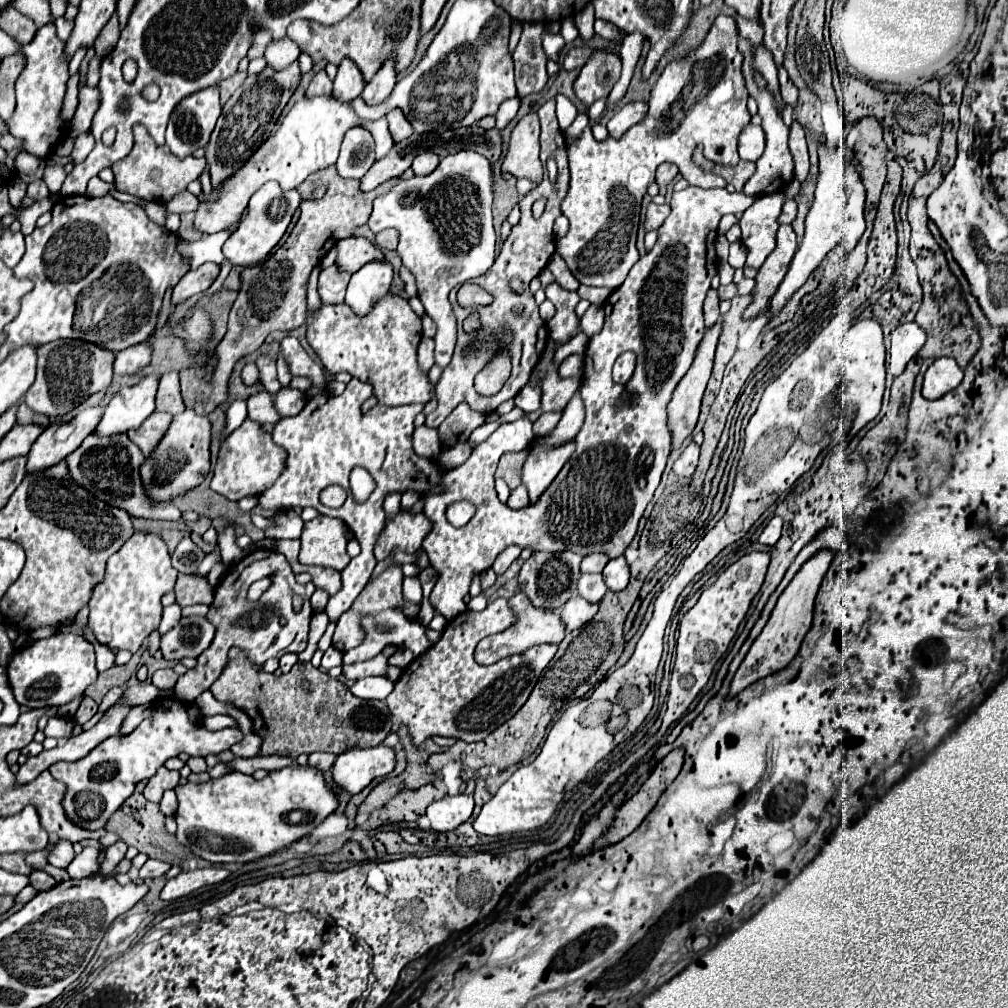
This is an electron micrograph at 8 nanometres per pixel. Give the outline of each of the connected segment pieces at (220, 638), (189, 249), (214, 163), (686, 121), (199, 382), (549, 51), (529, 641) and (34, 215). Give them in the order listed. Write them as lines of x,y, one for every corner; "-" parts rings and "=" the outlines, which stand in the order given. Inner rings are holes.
257,548
249,552
237,566
233,566
227,572
227,578
221,580
221,584
215,590
213,606
207,614
207,618
215,624
217,634
211,646
197,658
197,668
189,670
187,674
179,676
175,694
183,702
193,702
201,692
209,690
209,686
219,678
219,674
225,668
227,652
231,646
239,646
249,654
249,660
255,664
265,664
269,658
279,658
287,652
303,652
307,646
307,634
309,634
309,622
313,616
309,598
315,592
315,586
309,584
297,584
295,574
291,572
289,562
285,562
285,556
279,552
271,552
265,548
-
271,578
271,586
263,592
263,596
257,602
247,600
247,590
255,580
-
293,596
303,596
303,606
299,612
293,610
=
219,232
219,234
205,236
197,242
185,242
183,240
183,248
179,248
179,252
191,260
191,268
199,268
201,264
207,262
221,264
225,260
223,244
227,238
229,238
227,232
=
295,60
291,66
283,70
273,70
271,66
267,66
261,74
247,76
245,82
235,90
235,94
223,106
221,118
217,120
217,126
205,148
213,186
219,186
237,168
241,168
249,160
249,156
257,150
257,146
265,142
265,138
273,132
275,122
279,120
285,104
299,86
299,80
301,80
301,68
299,62
=
721,14
715,18
713,26
709,28
701,46
697,46
691,54
683,58
675,58
669,62
661,74
661,80
655,82
651,88
649,98
649,112
643,122
631,126
621,138
607,136
607,140
597,142
591,136
591,128
587,126
579,138
567,144
567,158
569,158
569,192
561,202
561,212
569,220
569,230
563,238
555,240
555,252
565,260
571,274
585,286
605,286
615,290
627,278
631,266
639,260
635,248
635,236
639,226
639,210
641,198
647,192
647,186
655,182
655,170
663,162
671,162
678,167
683,178
699,188
719,188
727,186
727,182
717,176
715,172
705,172
693,162
693,152
697,146
703,148
703,156
713,164
729,166
739,162
737,154
737,138
743,126
751,120
747,112
747,86
743,78
743,54
737,48
739,34
737,24
733,18
733,36
729,36
729,16
=
329,166
325,170
313,172
297,188
303,196
309,196
319,186
327,186
327,192
319,200
305,200
301,204
299,222
295,224
293,232
277,252
273,252
265,262
243,268
239,296
229,314
229,330
223,336
223,340
217,344
217,352
215,352
217,358
211,362
211,370
209,370
211,382
207,382
203,368
201,368
201,374
199,374
199,368
181,370
181,394
187,408
193,408
197,414
213,412
221,402
227,400
227,380
231,376
235,362
241,356
247,356
249,352
257,350
271,332
295,330
305,322
307,282
309,282
311,270
327,254
327,248
333,248
341,238
353,236
355,228
367,224
371,214
371,202
377,198
377,194
391,188
395,180
397,178
385,182
373,192
363,194
359,190
359,180
343,180
341,176
337,176
335,166
=
549,32
543,34
543,50
545,50
545,54
549,56
549,60
557,62
557,60
559,60
557,50
561,50
563,46
565,46
565,40
563,40
561,34
549,34
=
517,592
509,600
509,606
517,614
517,624
507,628
501,634
493,634
489,638
483,638
477,644
477,650
475,650
475,662
477,664
493,664
493,662
497,662
501,658
519,654
519,652
523,652
523,650
527,650
531,646
537,646
537,644
559,644
565,638
565,624
561,622
561,612
559,610
535,608
523,592
=
43,198
41,202
35,202
33,206
29,206
29,208
25,208
25,210
21,210
21,216
17,216
17,220
21,222
21,232
25,236
29,236
33,230
35,230
37,218
41,216
41,214
45,214
45,212
49,212
51,210
51,200
49,198

